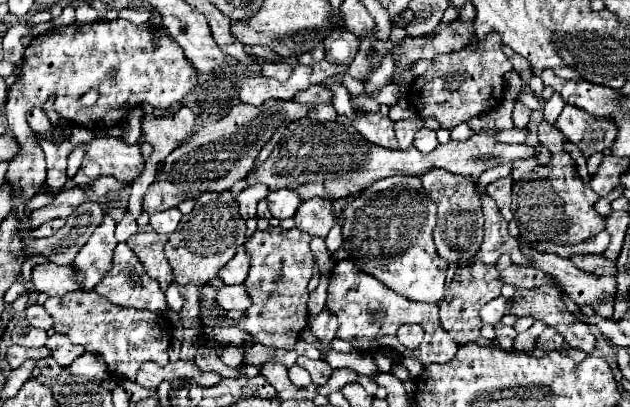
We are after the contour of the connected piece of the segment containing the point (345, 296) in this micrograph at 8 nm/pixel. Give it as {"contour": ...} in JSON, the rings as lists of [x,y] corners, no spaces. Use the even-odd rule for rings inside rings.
{"contour":[[[341,260],[335,264],[331,278],[329,278],[329,288],[327,288],[327,310],[337,316],[339,328],[337,328],[337,338],[347,340],[353,344],[355,350],[359,352],[369,352],[369,350],[379,350],[379,348],[393,348],[401,352],[401,356],[413,356],[417,358],[423,366],[431,362],[447,362],[451,360],[459,346],[457,342],[443,330],[441,320],[439,320],[439,306],[437,304],[425,304],[425,302],[407,302],[407,298],[399,298],[393,290],[383,286],[377,278],[373,278],[367,272],[361,272],[351,260]],[[403,324],[421,324],[425,330],[425,338],[419,348],[415,350],[405,350],[399,340],[397,340],[397,330]]]}

